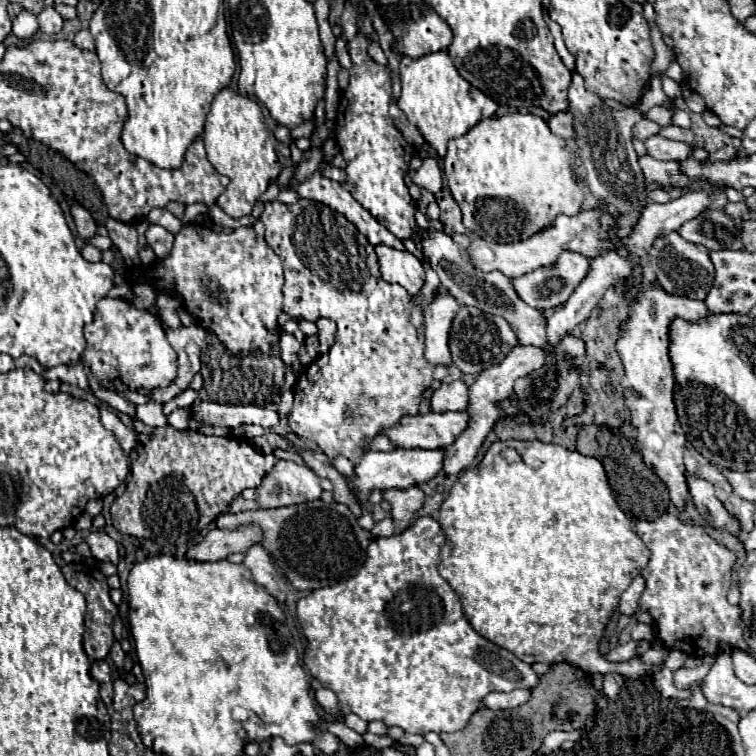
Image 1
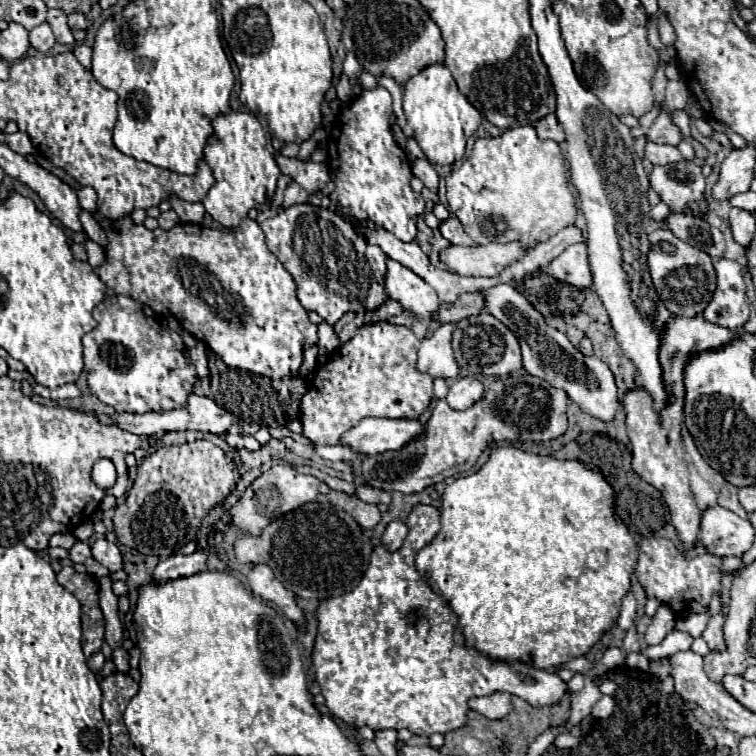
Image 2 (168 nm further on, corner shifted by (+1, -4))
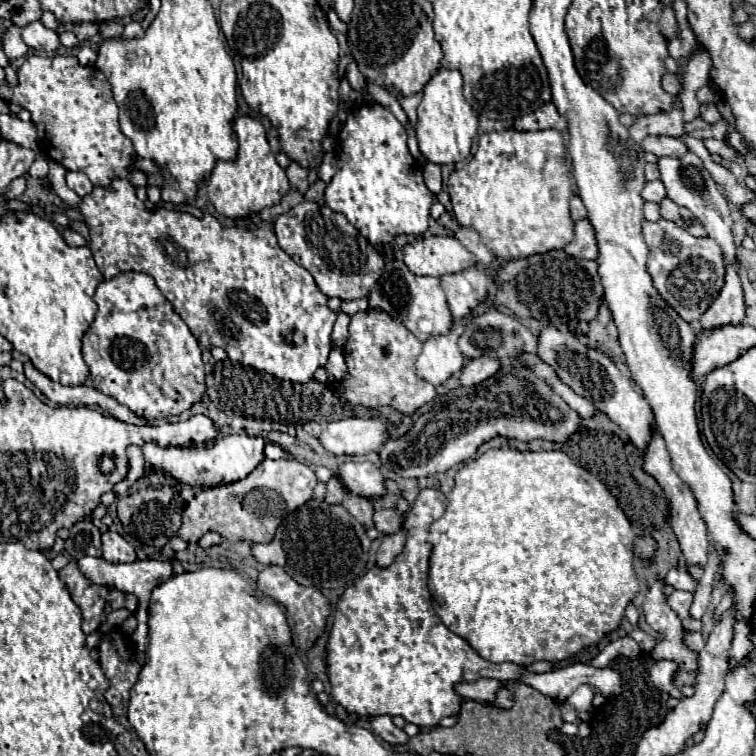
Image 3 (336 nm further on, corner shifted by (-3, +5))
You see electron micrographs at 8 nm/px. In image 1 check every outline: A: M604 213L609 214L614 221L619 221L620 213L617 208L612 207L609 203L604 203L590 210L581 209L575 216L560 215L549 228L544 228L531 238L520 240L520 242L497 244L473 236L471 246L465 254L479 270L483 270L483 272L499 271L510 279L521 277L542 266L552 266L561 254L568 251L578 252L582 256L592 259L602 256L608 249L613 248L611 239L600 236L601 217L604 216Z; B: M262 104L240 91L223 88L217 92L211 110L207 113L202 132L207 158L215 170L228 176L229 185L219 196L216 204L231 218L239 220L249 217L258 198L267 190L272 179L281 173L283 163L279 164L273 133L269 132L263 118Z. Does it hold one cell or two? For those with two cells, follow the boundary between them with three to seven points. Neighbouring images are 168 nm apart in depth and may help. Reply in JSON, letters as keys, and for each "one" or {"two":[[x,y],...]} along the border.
{"A":"one","B":"one"}

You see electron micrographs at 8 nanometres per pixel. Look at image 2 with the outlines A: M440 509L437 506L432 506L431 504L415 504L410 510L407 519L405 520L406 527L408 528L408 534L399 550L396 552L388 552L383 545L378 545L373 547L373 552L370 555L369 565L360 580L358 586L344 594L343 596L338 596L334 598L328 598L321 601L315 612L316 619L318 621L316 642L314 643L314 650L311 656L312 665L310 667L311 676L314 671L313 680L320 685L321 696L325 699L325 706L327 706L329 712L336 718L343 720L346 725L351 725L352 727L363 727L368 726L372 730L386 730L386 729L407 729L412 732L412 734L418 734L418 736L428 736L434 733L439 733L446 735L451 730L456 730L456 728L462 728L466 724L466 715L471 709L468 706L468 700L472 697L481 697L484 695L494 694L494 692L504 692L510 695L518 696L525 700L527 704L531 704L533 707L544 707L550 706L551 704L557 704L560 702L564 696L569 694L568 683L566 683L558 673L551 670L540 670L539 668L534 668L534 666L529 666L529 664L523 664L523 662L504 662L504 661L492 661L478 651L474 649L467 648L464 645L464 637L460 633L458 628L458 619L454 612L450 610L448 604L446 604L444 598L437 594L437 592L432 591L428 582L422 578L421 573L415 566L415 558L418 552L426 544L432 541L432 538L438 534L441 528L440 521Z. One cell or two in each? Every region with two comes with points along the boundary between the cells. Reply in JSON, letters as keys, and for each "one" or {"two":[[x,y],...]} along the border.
{"A":"one"}

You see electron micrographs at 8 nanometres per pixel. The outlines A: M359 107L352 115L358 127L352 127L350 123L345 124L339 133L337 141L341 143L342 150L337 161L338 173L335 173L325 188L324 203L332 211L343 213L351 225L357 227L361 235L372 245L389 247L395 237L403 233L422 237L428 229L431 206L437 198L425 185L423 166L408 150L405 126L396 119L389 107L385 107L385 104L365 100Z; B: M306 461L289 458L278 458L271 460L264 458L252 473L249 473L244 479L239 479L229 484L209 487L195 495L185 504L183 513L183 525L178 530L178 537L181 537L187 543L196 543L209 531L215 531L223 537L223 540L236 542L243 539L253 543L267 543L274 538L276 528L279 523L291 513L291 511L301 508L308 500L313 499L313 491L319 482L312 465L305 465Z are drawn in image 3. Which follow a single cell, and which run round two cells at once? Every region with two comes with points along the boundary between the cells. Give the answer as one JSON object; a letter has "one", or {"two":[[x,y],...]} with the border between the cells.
{"A":"one","B":"one"}

